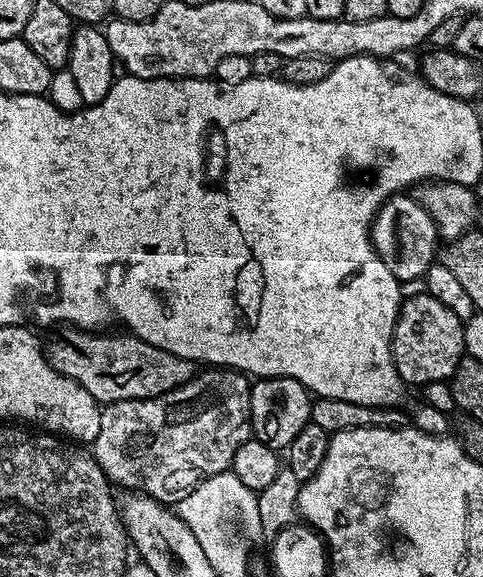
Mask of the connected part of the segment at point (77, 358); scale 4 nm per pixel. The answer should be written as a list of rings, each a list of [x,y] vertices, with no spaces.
[[[59,326],[48,340],[45,340],[45,351],[47,360],[61,374],[73,378],[93,398],[99,401],[100,405],[106,406],[113,402],[122,400],[148,400],[157,398],[169,390],[177,390],[182,384],[188,384],[197,375],[196,361],[189,358],[181,358],[177,354],[169,354],[169,350],[161,350],[149,342],[145,342],[139,336],[132,336],[126,330],[119,332],[103,332],[104,330],[88,330],[74,326]]]

